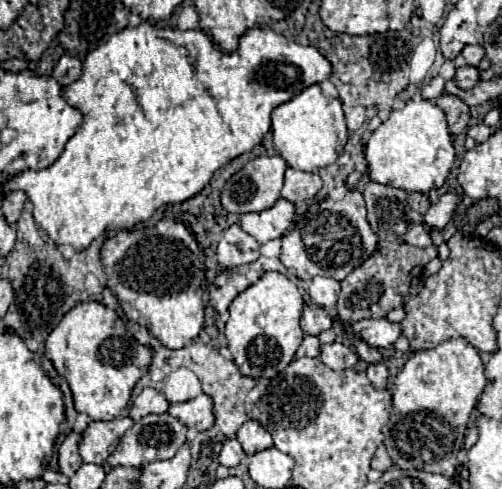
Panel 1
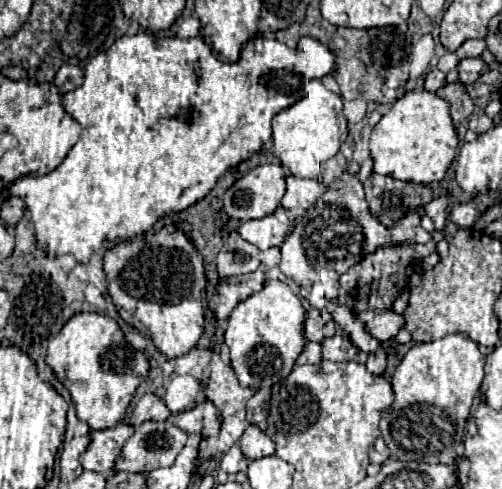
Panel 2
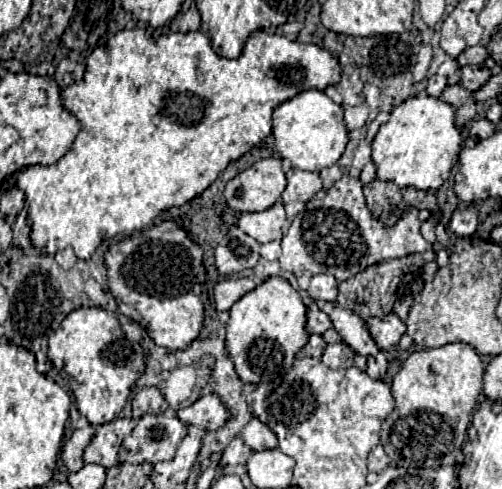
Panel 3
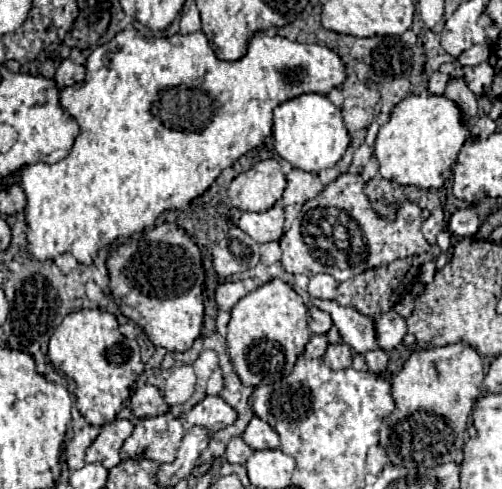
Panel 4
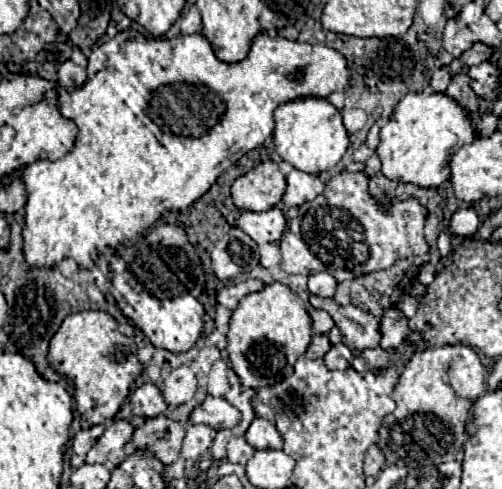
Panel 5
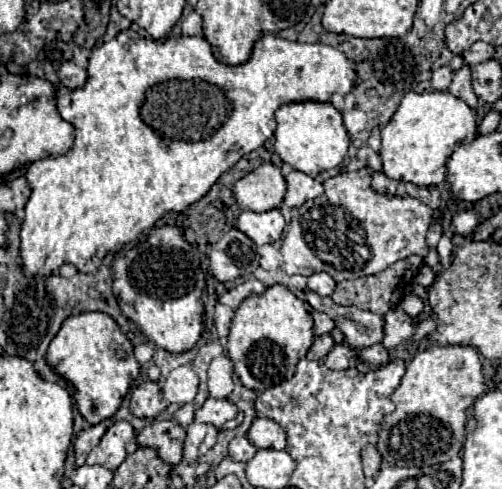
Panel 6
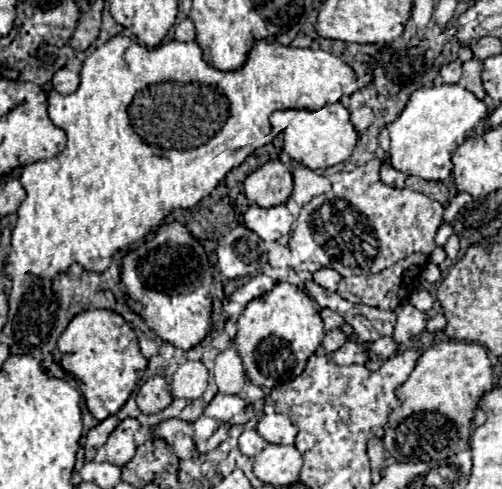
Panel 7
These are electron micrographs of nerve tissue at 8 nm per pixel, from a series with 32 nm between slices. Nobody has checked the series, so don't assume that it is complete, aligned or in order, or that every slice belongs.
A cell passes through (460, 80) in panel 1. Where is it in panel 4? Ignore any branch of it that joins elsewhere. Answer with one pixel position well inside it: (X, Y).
(480, 78)

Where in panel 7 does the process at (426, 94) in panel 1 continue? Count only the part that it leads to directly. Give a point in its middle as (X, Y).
(453, 71)

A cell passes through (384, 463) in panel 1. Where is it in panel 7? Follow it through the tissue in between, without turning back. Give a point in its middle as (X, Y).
(378, 455)

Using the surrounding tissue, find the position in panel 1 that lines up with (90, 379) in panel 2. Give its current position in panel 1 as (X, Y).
(90, 372)

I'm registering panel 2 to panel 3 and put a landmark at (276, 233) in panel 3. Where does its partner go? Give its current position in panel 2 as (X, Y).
(276, 240)

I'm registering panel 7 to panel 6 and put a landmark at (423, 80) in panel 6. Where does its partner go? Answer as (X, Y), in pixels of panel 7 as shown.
(431, 75)

